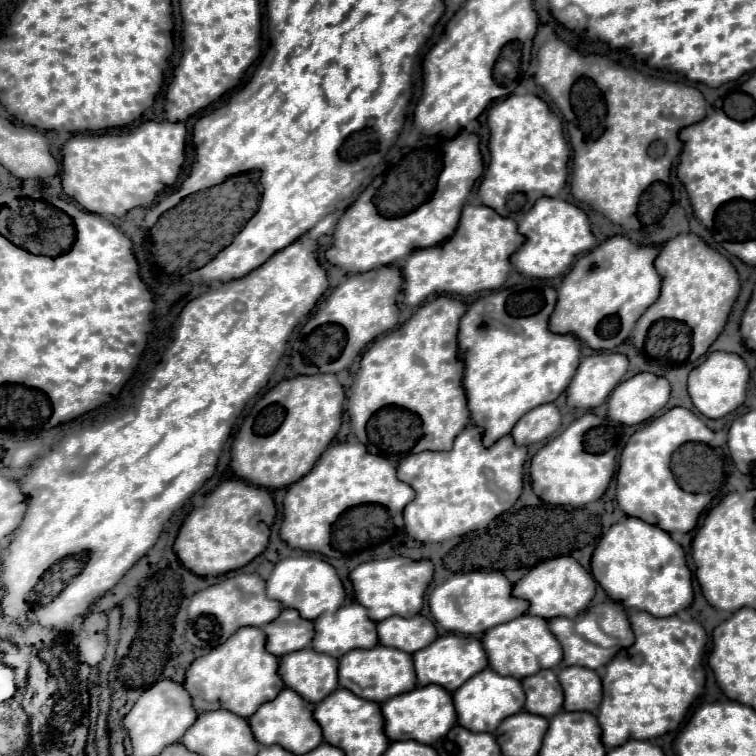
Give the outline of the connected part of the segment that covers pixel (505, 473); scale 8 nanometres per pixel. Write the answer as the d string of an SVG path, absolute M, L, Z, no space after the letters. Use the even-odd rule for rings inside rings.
M467 425L451 451L421 451L401 459L397 477L415 489L415 499L403 511L405 531L421 543L439 543L487 527L497 515L509 511L523 489L527 447L515 445L511 435L491 447L481 443L483 429Z

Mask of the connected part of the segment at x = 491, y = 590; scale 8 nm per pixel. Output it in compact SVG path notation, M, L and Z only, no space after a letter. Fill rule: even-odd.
M471 571L455 573L445 583L437 585L429 595L429 609L435 621L451 633L481 637L487 629L507 623L529 609L529 601L511 595L511 583L501 571Z

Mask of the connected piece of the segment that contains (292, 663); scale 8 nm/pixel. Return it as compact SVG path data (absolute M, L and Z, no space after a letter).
M305 647L281 657L279 675L285 685L295 689L303 699L319 703L339 687L337 667L339 661L335 657Z

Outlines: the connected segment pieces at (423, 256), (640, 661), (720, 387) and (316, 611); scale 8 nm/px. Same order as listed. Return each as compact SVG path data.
M465 205L459 227L451 239L441 245L417 249L403 263L403 297L407 305L419 305L431 295L473 295L479 291L499 289L509 271L509 257L523 245L525 237L517 231L511 217L501 217L485 205Z
M629 611L629 621L635 631L635 643L615 655L603 677L603 703L599 707L597 719L603 729L603 743L607 749L623 745L625 741L629 741L629 737L653 739L665 735L667 731L675 731L687 715L691 703L703 693L705 687L703 651L707 643L707 633L701 623L683 621L679 617L659 619L645 611Z
M715 351L699 367L689 373L689 397L693 405L709 419L725 417L745 401L745 389L749 383L749 369L737 353Z
M301 555L301 557L287 557L281 559L271 577L267 579L267 595L271 599L281 601L281 605L293 607L301 613L301 617L305 619L317 619L323 613L333 613L335 609L339 609L345 601L345 587L337 575L337 569L319 559L319 557L311 557L311 555Z

